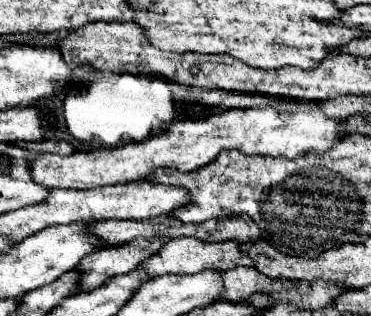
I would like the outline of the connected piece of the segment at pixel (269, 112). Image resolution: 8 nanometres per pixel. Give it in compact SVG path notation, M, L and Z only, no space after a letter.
M274 107L264 109L228 109L216 113L208 119L188 119L174 121L164 129L164 133L150 137L148 141L128 143L112 149L96 151L76 151L68 157L42 153L30 157L30 173L38 185L46 189L92 189L104 185L130 183L150 177L158 167L174 167L182 173L190 173L212 163L220 151L238 149L244 155L270 155L296 159L308 151L328 151L344 139L342 127L346 121L332 119L322 113L322 109L304 109L296 115L280 115Z

